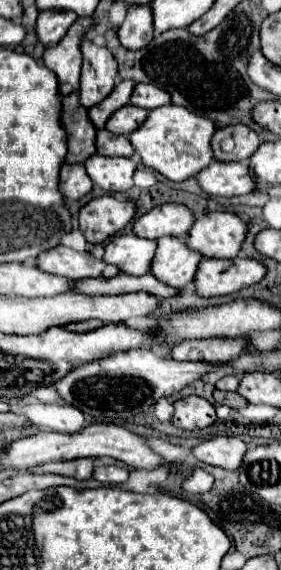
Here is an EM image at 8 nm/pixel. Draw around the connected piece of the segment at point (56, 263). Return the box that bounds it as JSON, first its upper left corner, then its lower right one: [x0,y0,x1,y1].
[34,245,118,279]

